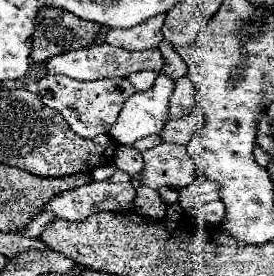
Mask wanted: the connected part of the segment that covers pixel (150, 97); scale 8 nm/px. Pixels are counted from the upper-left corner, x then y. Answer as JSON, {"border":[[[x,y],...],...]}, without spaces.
{"border":[[[159,74],[154,85],[146,91],[136,91],[122,107],[116,123],[110,127],[110,135],[122,145],[134,145],[138,139],[158,135],[168,121],[170,95],[174,81]]]}

